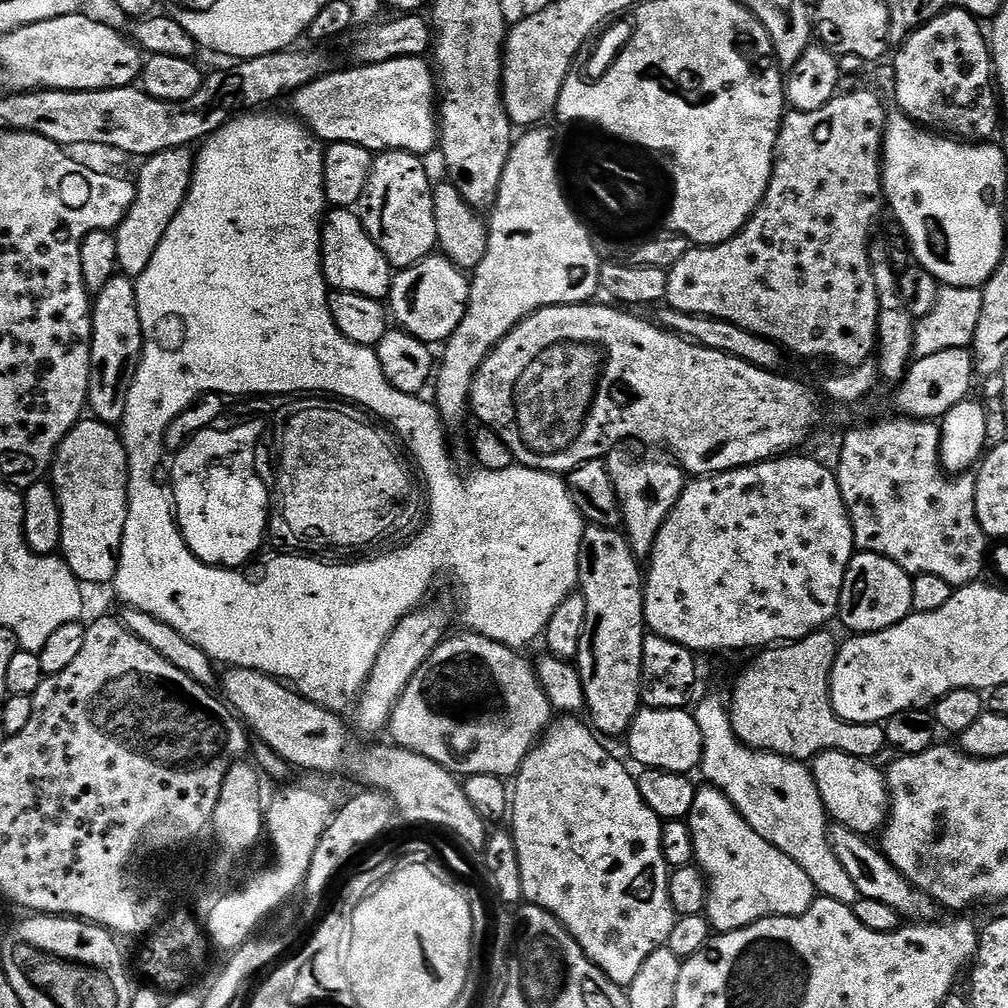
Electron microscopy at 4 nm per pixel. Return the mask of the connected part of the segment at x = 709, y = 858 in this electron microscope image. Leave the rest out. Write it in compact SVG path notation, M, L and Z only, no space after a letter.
M711 786L697 787L686 823L692 835L694 863L708 881L708 923L717 933L745 928L767 916L801 916L818 899L816 887L810 882L810 874L806 874L806 870L802 870L802 866L798 866L794 858L782 854L778 846L766 842L766 838L762 838L762 834L758 834L758 830L754 830L754 826L750 826L746 818L742 818L734 802L723 792Z

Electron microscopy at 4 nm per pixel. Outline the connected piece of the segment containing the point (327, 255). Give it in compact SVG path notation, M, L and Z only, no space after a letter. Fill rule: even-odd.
M331 209L321 227L321 260L324 280L333 291L362 294L379 300L391 295L392 267L377 244L366 234L359 213L353 209Z

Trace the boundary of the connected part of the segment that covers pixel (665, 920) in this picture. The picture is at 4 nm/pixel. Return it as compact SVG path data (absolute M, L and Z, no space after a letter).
M572 714L557 719L544 733L539 744L522 762L520 771L514 777L514 787L510 792L510 831L514 838L514 846L518 850L518 866L522 870L522 890L524 900L529 904L537 904L551 916L558 918L560 924L582 946L584 953L589 956L618 987L627 989L634 982L638 970L642 970L642 962L654 954L654 950L665 947L670 938L670 930L674 930L677 914L670 902L668 893L668 877L670 869L662 854L662 821L659 816L642 802L642 794L636 785L637 777L628 773L628 768L620 760L615 760L598 739L597 733L587 723L579 724L577 717Z

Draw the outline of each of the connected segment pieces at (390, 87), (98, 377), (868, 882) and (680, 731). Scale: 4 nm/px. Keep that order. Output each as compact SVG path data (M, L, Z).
M398 58L390 62L382 62L381 64L366 64L363 66L351 66L345 72L329 71L327 74L313 80L304 88L299 88L291 97L291 111L295 113L301 124L308 127L313 136L321 142L328 144L341 144L342 142L350 142L357 144L363 148L368 148L374 154L382 152L412 152L415 156L427 157L427 152L436 152L438 148L438 80L434 75L433 69L430 67L429 61L424 58Z
M117 274L95 295L92 311L91 378L88 408L104 424L119 425L125 416L126 398L140 365L144 335L138 317L136 285L131 277Z
M833 823L828 830L828 841L830 842L830 850L834 850L838 862L842 862L842 866L846 869L846 874L850 874L854 886L858 886L858 894L861 898L874 898L874 902L883 902L885 906L890 906L890 910L894 910L908 922L932 922L937 919L938 905L936 900L930 898L930 894L915 888L885 858L883 851L869 837L860 836L846 826Z
M643 707L637 712L626 734L628 748L639 767L684 775L693 773L699 767L704 752L702 734L695 715L685 709L664 711Z

